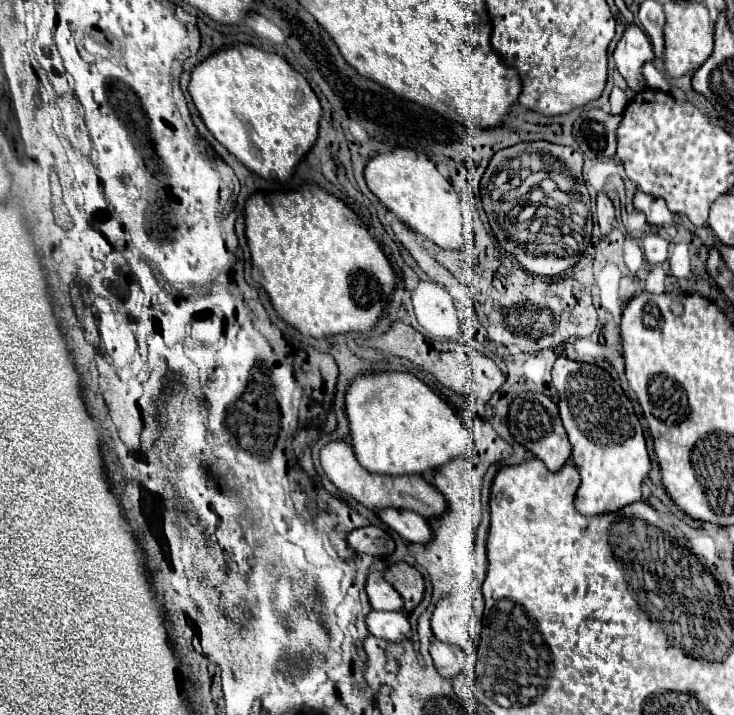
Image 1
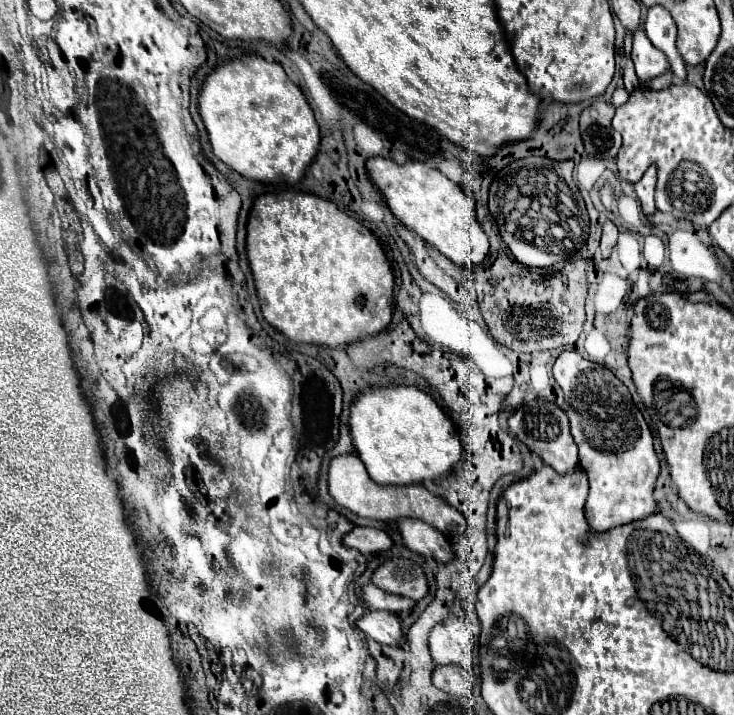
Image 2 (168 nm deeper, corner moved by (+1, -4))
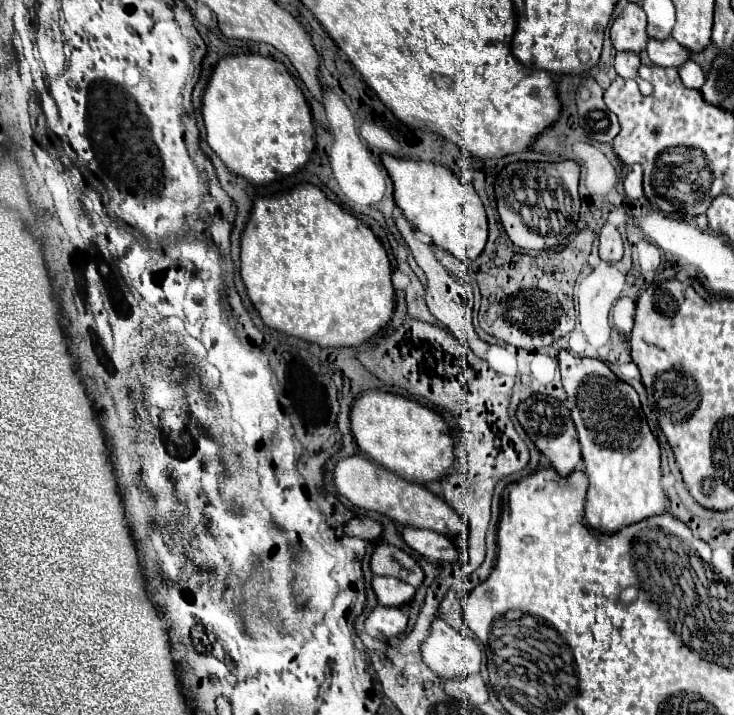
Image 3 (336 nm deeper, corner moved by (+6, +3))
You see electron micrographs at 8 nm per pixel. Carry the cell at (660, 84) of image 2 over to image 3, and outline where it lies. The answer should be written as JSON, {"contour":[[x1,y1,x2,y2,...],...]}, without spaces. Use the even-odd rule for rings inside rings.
{"contour":[[624,52,624,54,616,54,614,56,614,68,620,76,624,78,638,78,638,68,640,68,640,56,632,54,632,52]]}

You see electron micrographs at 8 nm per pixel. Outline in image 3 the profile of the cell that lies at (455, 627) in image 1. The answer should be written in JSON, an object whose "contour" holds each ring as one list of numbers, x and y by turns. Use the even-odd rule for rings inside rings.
{"contour":[[444,620,432,622,430,636,422,644,422,660,438,678,466,678,480,670,482,650,476,640,464,638]]}

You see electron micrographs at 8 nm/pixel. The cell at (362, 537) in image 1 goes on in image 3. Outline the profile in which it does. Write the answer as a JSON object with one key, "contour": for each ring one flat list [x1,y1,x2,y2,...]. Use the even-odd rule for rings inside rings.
{"contour":[[354,516,344,524,344,534,358,536,362,540,378,540,382,536,382,524,366,516]]}

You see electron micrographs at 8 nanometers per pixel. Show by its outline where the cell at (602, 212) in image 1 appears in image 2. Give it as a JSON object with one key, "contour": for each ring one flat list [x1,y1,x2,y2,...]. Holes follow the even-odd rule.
{"contour":[[607,221,603,225,603,237,601,237,601,253,603,253,603,257,609,257,611,255,611,249,617,243,617,235,619,235,619,231,617,231,615,223,613,221]]}

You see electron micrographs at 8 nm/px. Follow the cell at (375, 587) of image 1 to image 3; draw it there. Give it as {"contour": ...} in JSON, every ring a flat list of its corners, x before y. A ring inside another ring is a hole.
{"contour":[[374,576,372,588,374,588,376,598,382,606,404,606,416,594,414,586,410,586,402,580,396,580,392,576]]}

